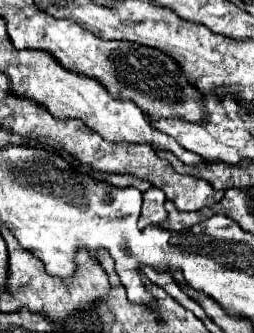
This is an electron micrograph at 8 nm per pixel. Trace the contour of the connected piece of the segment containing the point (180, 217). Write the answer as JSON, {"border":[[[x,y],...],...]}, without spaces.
{"border":[[[166,200],[165,209],[167,220],[161,224],[161,228],[171,230],[171,232],[181,232],[181,230],[187,230],[187,228],[207,220],[207,208],[197,210],[197,212],[181,212],[169,200]]]}

